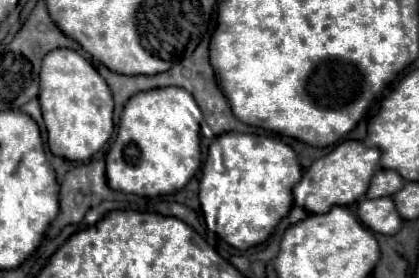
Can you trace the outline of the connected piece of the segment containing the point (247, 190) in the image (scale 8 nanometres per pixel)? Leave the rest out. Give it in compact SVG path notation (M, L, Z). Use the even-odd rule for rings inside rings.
M251 133L219 135L209 147L199 181L198 195L207 229L235 249L249 249L263 243L293 207L291 189L301 178L302 167L287 143Z

